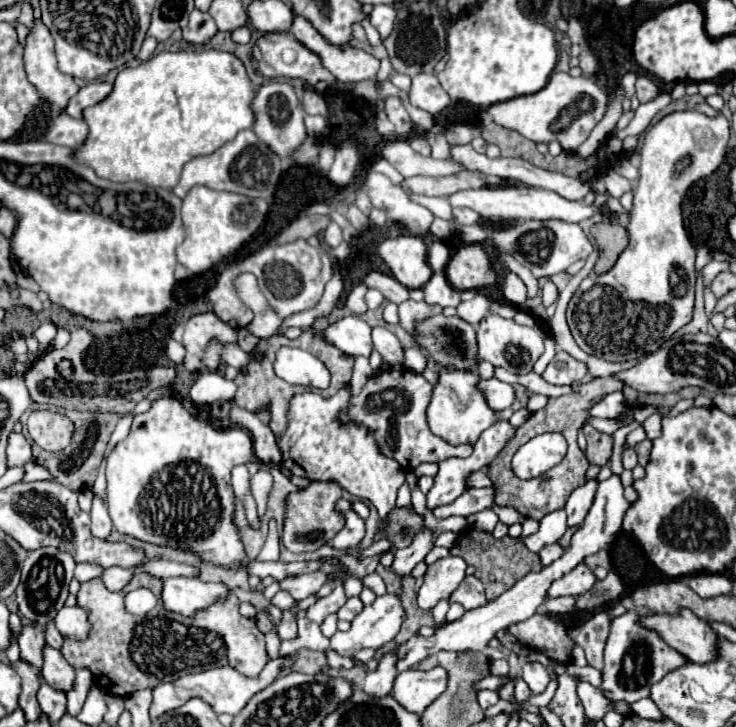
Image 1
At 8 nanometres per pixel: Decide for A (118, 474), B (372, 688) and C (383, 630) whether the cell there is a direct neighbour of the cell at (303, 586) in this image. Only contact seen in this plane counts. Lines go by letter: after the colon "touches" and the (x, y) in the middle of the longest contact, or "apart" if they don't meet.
A: touches (309, 572)
B: apart
C: apart

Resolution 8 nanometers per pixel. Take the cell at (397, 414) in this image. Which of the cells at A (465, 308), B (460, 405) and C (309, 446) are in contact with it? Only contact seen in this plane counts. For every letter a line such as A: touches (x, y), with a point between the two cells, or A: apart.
A: apart
B: touches (430, 428)
C: touches (372, 436)

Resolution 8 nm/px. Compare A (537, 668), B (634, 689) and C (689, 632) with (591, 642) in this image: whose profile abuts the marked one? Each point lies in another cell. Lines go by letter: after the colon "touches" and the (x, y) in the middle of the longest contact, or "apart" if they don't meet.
A: apart
B: touches (605, 643)
C: apart

